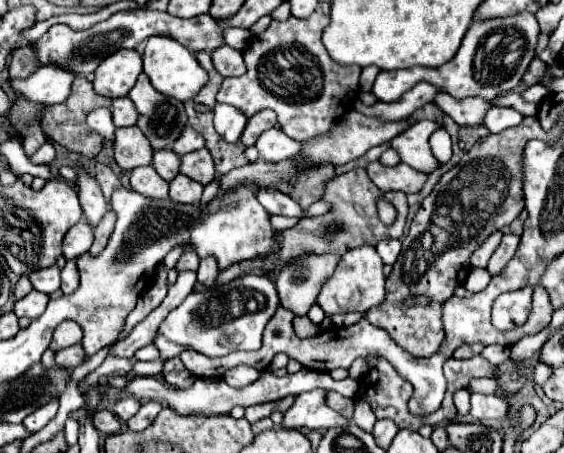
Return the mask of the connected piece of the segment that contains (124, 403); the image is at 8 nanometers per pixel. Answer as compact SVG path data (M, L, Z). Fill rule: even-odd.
M124 396L120 398L116 404L114 404L114 414L120 418L120 420L130 420L140 408L140 400L134 398L134 396Z

